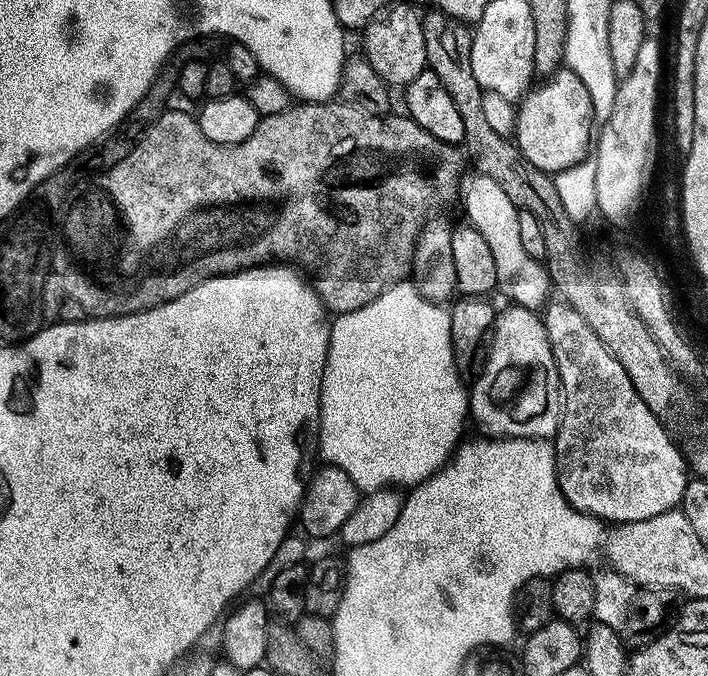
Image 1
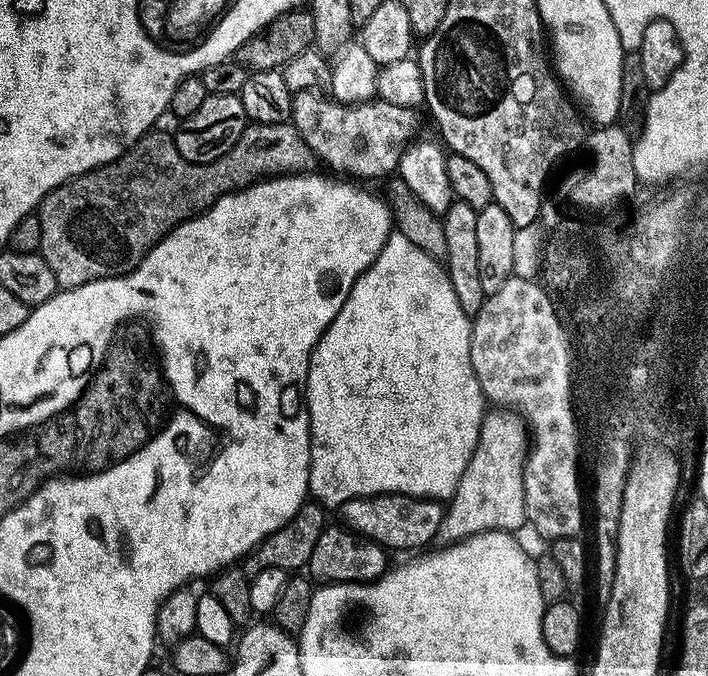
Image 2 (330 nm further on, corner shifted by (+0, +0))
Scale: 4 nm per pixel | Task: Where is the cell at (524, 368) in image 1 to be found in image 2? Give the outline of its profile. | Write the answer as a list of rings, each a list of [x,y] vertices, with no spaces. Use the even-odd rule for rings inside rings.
[[[485,411],[476,449],[458,482],[456,492],[450,497],[440,524],[438,536],[441,541],[465,540],[479,532],[515,533],[516,528],[525,527],[528,511],[524,493],[524,465],[528,460],[529,447],[530,431],[519,411]]]

